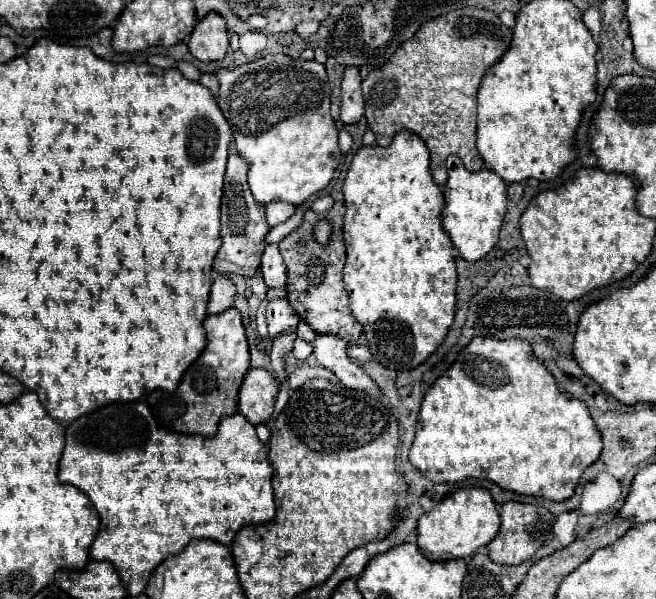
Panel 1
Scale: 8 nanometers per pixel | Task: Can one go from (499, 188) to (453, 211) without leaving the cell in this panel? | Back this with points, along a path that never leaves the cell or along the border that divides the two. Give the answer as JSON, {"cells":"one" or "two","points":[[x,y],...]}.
{"cells":"one","points":[[483,211]]}

